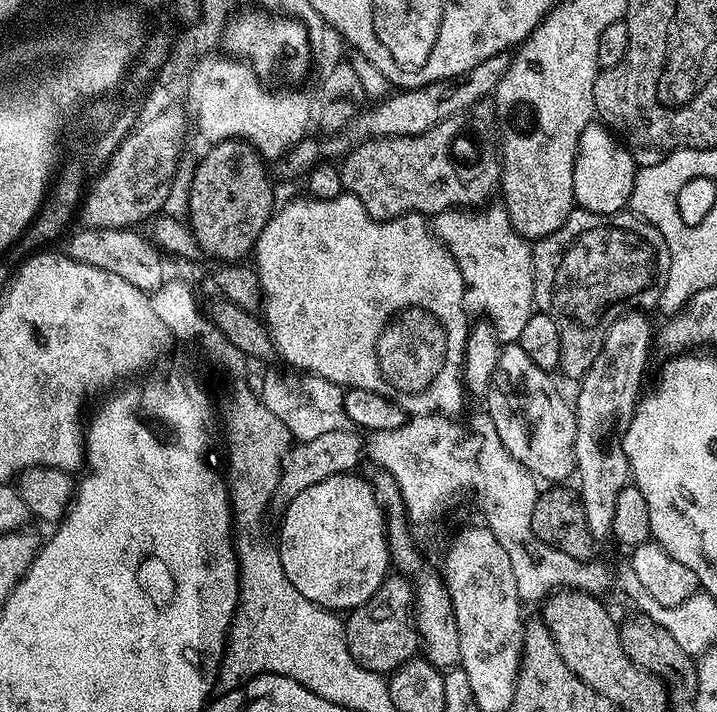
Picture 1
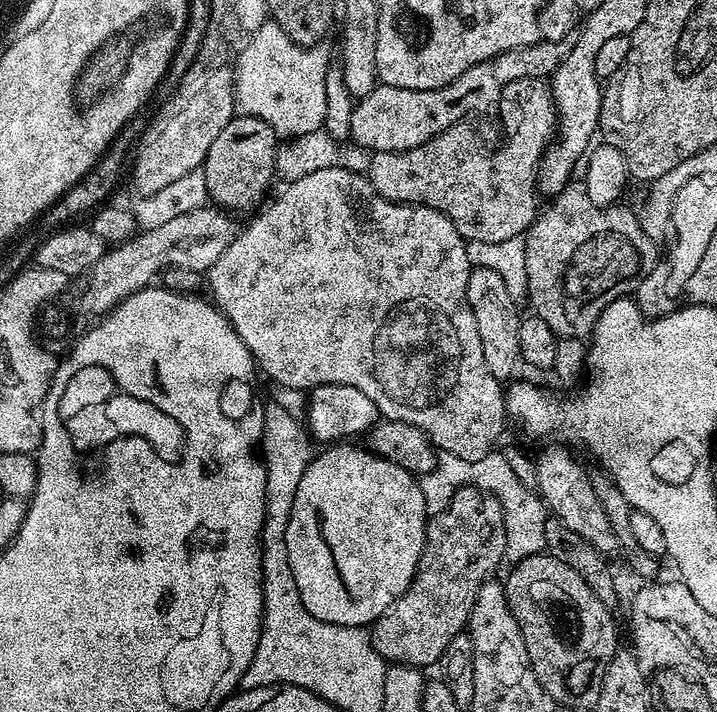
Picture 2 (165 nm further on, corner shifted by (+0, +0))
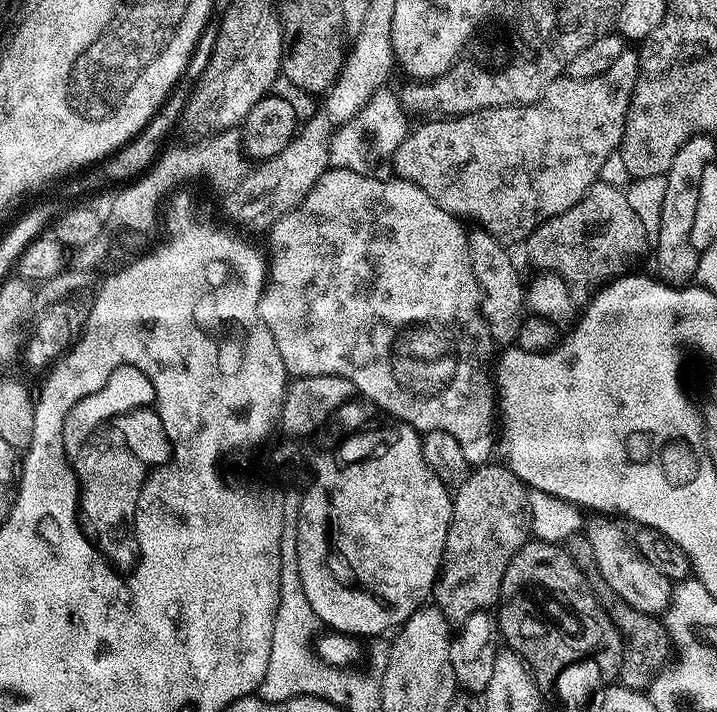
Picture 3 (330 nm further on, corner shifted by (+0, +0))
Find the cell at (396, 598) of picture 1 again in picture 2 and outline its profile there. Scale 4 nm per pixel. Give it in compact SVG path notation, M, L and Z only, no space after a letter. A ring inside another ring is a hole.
M460 486L455 489L450 498L450 502L446 506L446 510L442 510L438 515L431 517L427 521L424 529L424 549L418 558L418 566L416 567L416 576L410 582L410 586L403 592L401 596L394 601L390 607L384 611L381 616L376 619L376 623L371 625L370 635L372 637L372 645L374 650L378 650L378 654L385 662L392 664L409 664L411 668L419 668L428 670L428 667L439 665L442 658L442 650L446 650L446 646L450 646L450 641L460 632L465 631L470 618L470 610L474 610L474 598L478 598L478 590L493 575L492 572L503 561L506 556L506 532L504 530L504 515L502 514L502 506L496 501L495 496L491 492L484 492L481 488L473 488L471 486Z

